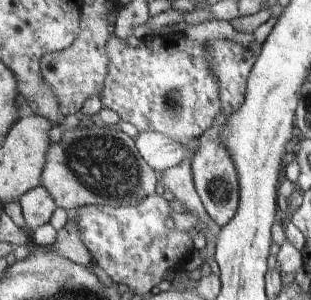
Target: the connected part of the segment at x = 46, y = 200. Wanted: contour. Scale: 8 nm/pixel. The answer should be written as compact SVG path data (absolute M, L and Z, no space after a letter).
M44 184L30 190L20 199L26 229L34 231L49 223L59 205Z

